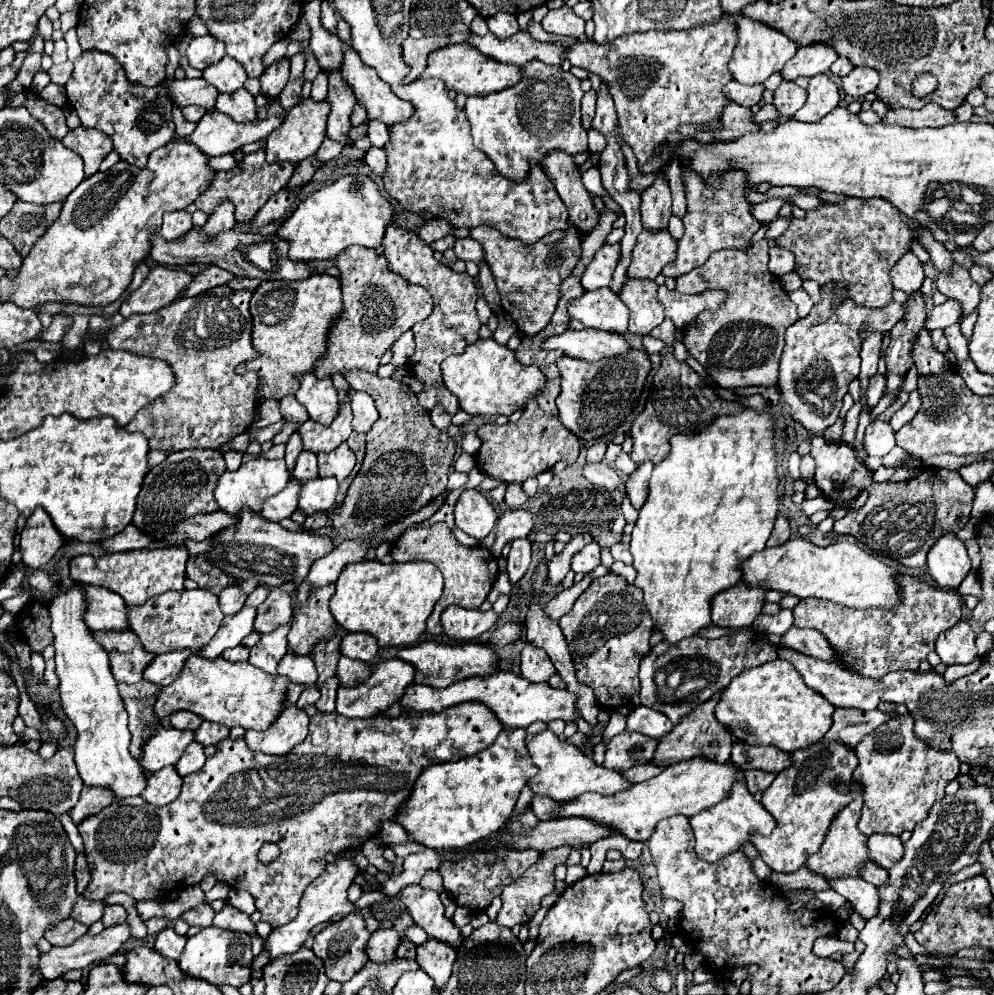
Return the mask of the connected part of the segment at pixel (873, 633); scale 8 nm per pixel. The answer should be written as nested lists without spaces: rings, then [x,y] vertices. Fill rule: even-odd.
[[[902,577],[900,595],[902,605],[894,611],[872,609],[860,611],[844,605],[836,605],[826,599],[802,599],[794,609],[794,627],[818,629],[838,653],[850,671],[864,677],[882,677],[898,669],[918,669],[918,663],[934,651],[940,631],[954,627],[960,621],[962,599],[950,591],[934,589],[916,577]]]

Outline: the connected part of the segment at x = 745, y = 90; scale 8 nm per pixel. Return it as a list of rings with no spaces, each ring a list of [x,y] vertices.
[[[730,81],[726,87],[724,87],[724,95],[738,103],[738,105],[744,105],[744,107],[752,107],[756,103],[760,103],[762,99],[762,93],[764,93],[764,85],[740,85],[736,81]]]

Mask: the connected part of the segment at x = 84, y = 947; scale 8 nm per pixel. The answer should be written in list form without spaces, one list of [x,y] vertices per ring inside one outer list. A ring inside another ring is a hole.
[[[128,923],[108,927],[100,935],[84,935],[68,947],[52,947],[50,953],[40,955],[40,973],[44,979],[64,977],[72,969],[88,969],[100,959],[112,955],[122,943],[130,939]]]

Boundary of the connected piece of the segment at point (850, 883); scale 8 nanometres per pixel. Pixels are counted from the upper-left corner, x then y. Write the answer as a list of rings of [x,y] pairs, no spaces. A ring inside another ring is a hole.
[[[840,877],[840,879],[828,879],[834,891],[838,891],[842,897],[846,897],[852,907],[862,915],[864,919],[872,919],[880,905],[878,887],[864,881],[862,877]]]

